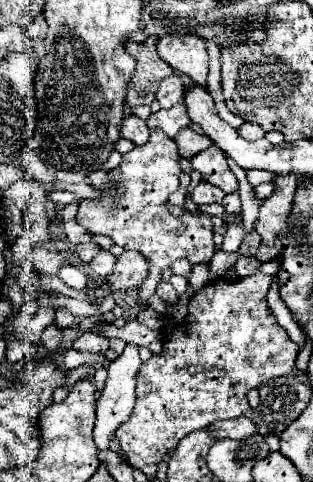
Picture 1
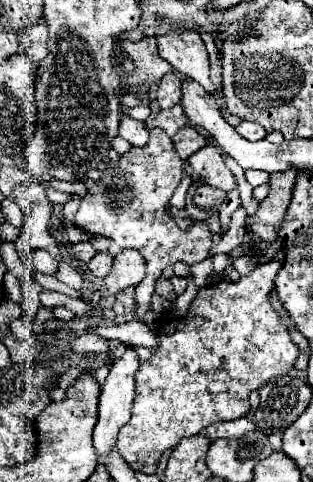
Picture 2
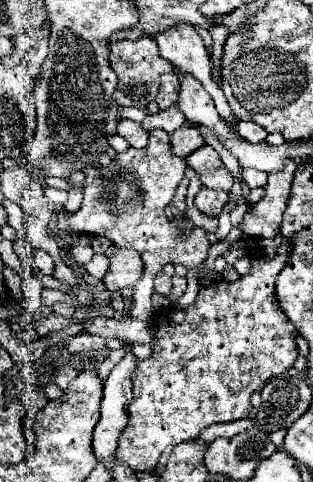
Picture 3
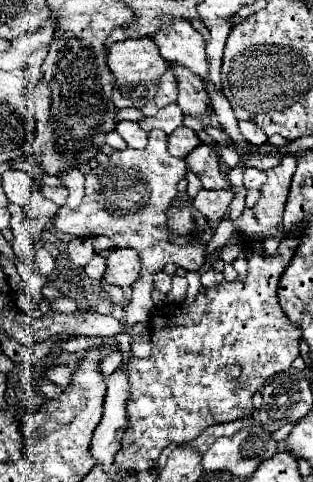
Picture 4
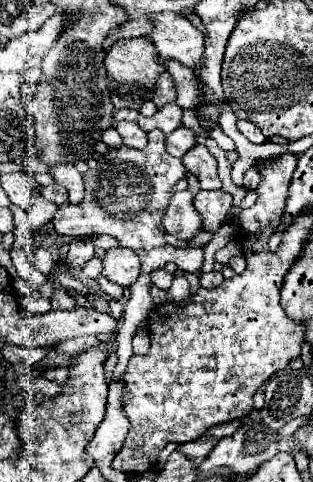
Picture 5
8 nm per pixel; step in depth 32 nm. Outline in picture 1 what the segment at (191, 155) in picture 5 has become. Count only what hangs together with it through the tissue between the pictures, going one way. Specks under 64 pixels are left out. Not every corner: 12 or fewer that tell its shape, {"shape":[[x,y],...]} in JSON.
{"shape":[[210,146],[192,156],[192,168],[204,182],[226,194],[238,180],[220,148]]}

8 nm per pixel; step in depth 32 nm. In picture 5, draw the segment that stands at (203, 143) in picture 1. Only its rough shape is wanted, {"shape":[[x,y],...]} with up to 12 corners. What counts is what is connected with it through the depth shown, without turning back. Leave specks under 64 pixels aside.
{"shape":[[184,126],[166,134],[166,150],[182,158],[194,144]]}

